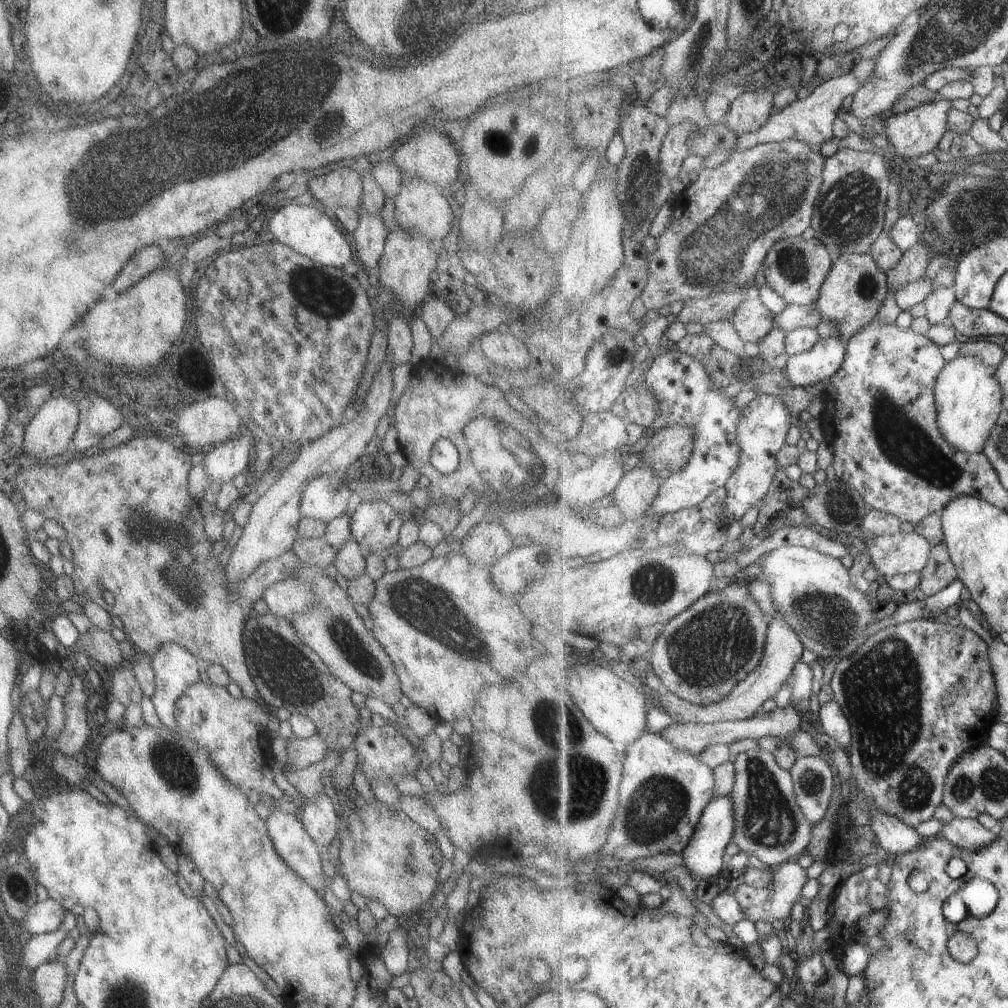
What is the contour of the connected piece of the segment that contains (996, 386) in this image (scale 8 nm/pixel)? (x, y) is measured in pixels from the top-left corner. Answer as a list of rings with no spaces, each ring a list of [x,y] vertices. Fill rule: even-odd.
[[[961,357],[949,361],[938,376],[936,401],[938,406],[938,425],[943,436],[957,449],[967,454],[981,453],[994,432],[999,414],[1003,412],[1003,389],[995,378],[995,371],[979,357]]]

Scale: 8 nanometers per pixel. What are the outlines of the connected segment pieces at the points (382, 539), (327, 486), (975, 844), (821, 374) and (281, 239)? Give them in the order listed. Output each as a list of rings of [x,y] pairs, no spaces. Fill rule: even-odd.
[[[361,501],[348,515],[352,539],[365,553],[382,553],[396,544],[403,516],[386,502]]]
[[[327,475],[313,477],[301,492],[298,506],[300,516],[328,524],[339,514],[345,513],[349,493],[343,478]]]
[[[953,815],[948,823],[943,824],[942,832],[952,845],[977,853],[990,847],[998,839],[999,830],[999,823],[996,827],[987,829],[976,819],[962,819]]]
[[[822,337],[810,351],[790,357],[785,370],[794,387],[809,388],[831,379],[845,357],[846,344],[840,338]]]
[[[297,202],[281,206],[273,212],[267,226],[278,243],[292,248],[318,265],[341,269],[346,262],[355,262],[351,248],[341,232],[341,227],[317,204],[302,205]]]

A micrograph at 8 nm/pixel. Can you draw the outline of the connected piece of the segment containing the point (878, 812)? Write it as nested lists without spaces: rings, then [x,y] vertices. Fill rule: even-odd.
[[[868,803],[868,813],[872,816],[872,827],[878,836],[880,846],[892,856],[916,851],[921,848],[925,838],[898,818],[883,812],[877,805]]]

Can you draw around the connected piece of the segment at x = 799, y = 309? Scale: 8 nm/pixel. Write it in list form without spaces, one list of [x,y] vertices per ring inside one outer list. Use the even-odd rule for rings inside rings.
[[[817,304],[787,305],[780,315],[776,315],[775,326],[784,330],[786,334],[805,327],[818,328],[822,322],[822,316]]]

